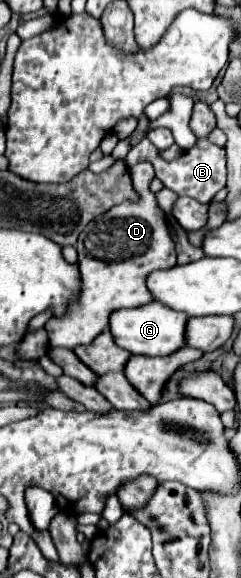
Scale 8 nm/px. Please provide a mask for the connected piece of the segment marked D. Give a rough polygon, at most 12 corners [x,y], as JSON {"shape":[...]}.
{"shape":[[132,166],[140,202],[88,222],[84,282],[68,318],[44,326],[74,350],[110,314],[154,302],[146,278],[176,266],[154,170]]}

